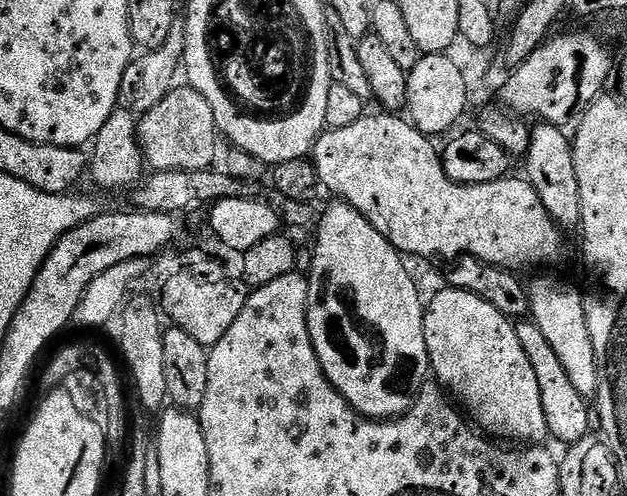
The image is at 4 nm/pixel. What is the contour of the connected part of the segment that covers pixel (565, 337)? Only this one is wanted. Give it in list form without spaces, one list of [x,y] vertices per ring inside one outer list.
[[[558,278],[529,279],[530,318],[544,332],[548,344],[556,351],[564,372],[568,372],[576,392],[587,400],[598,393],[598,361],[596,348],[592,348],[592,335],[588,332],[586,319],[586,300],[583,291],[577,290],[570,282],[561,282]]]

